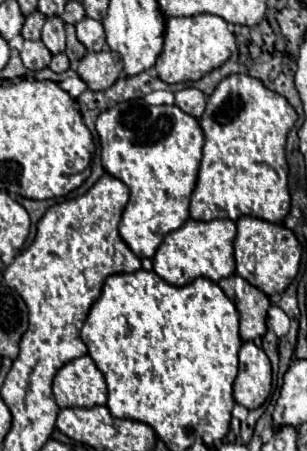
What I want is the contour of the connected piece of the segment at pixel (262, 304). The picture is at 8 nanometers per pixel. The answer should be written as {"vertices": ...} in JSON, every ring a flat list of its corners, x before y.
{"vertices":[[240,275,222,279,220,289,236,305,240,313,240,337,242,341,254,341,266,333,266,311,270,307,268,297,244,281]]}

